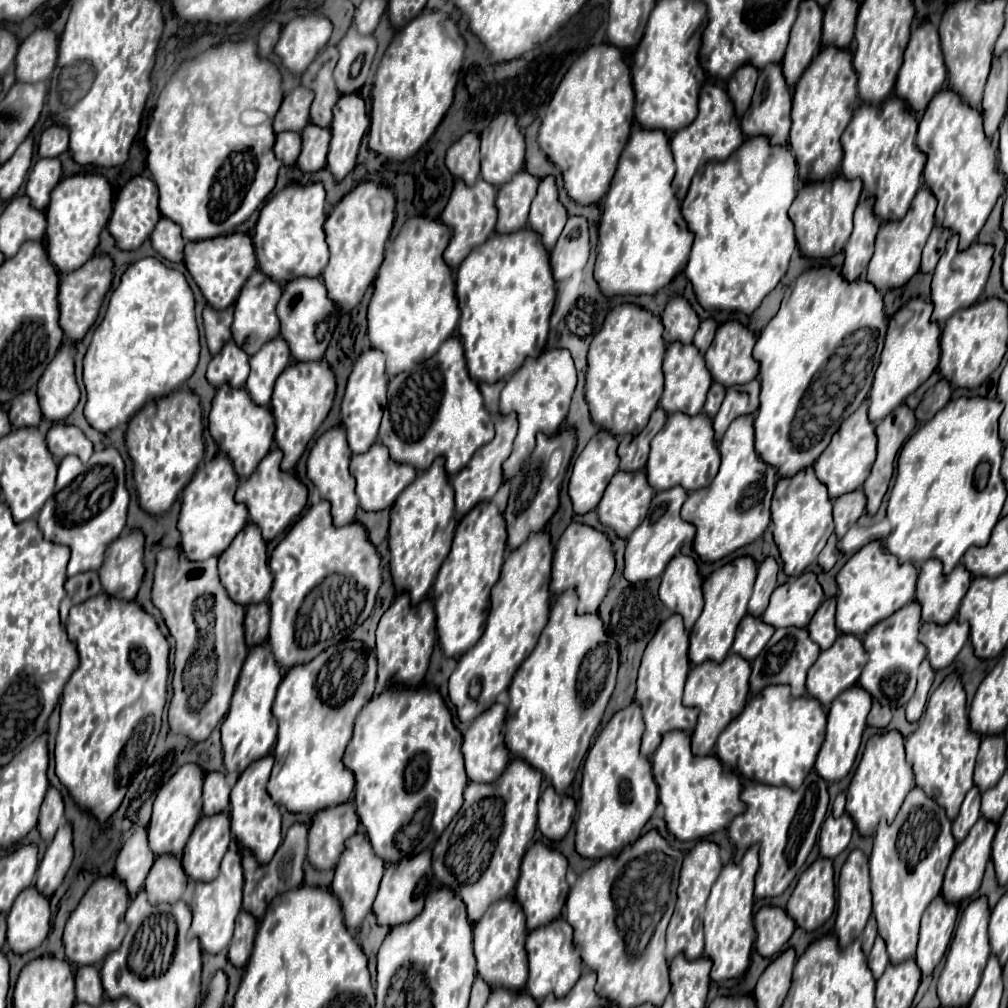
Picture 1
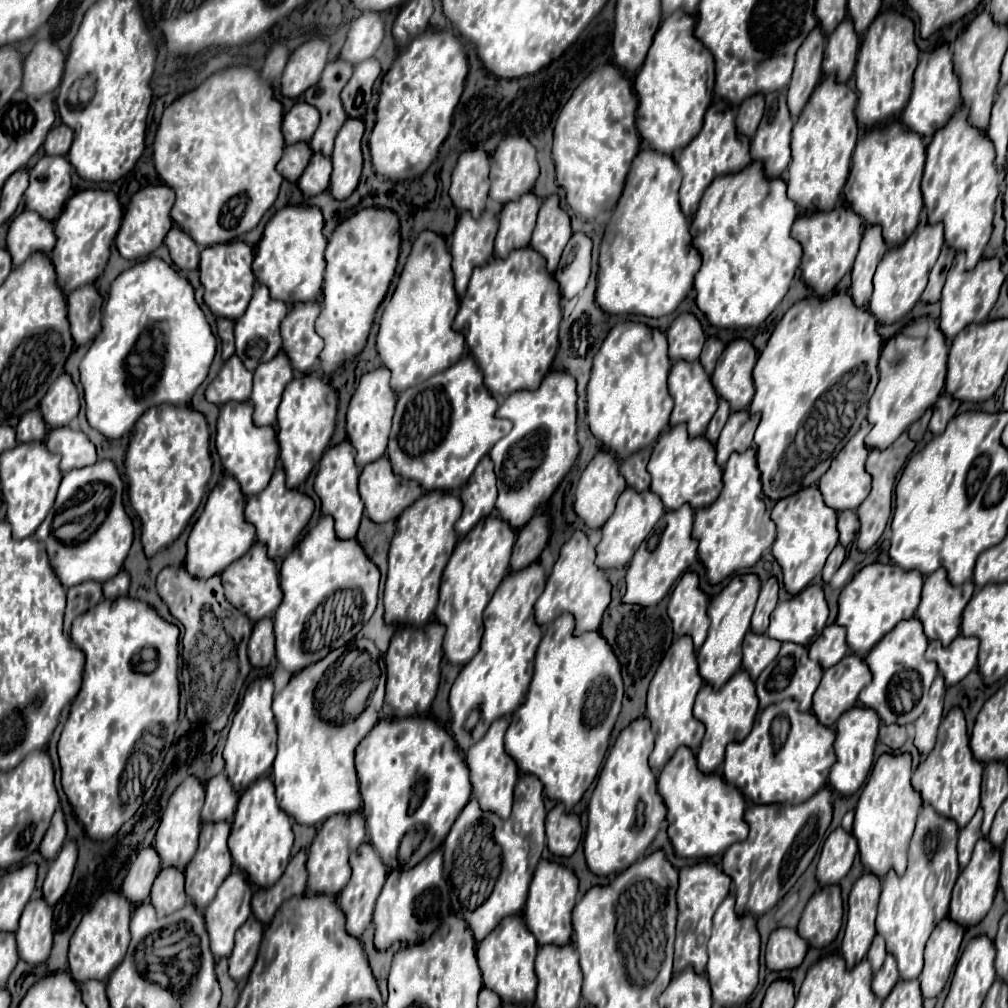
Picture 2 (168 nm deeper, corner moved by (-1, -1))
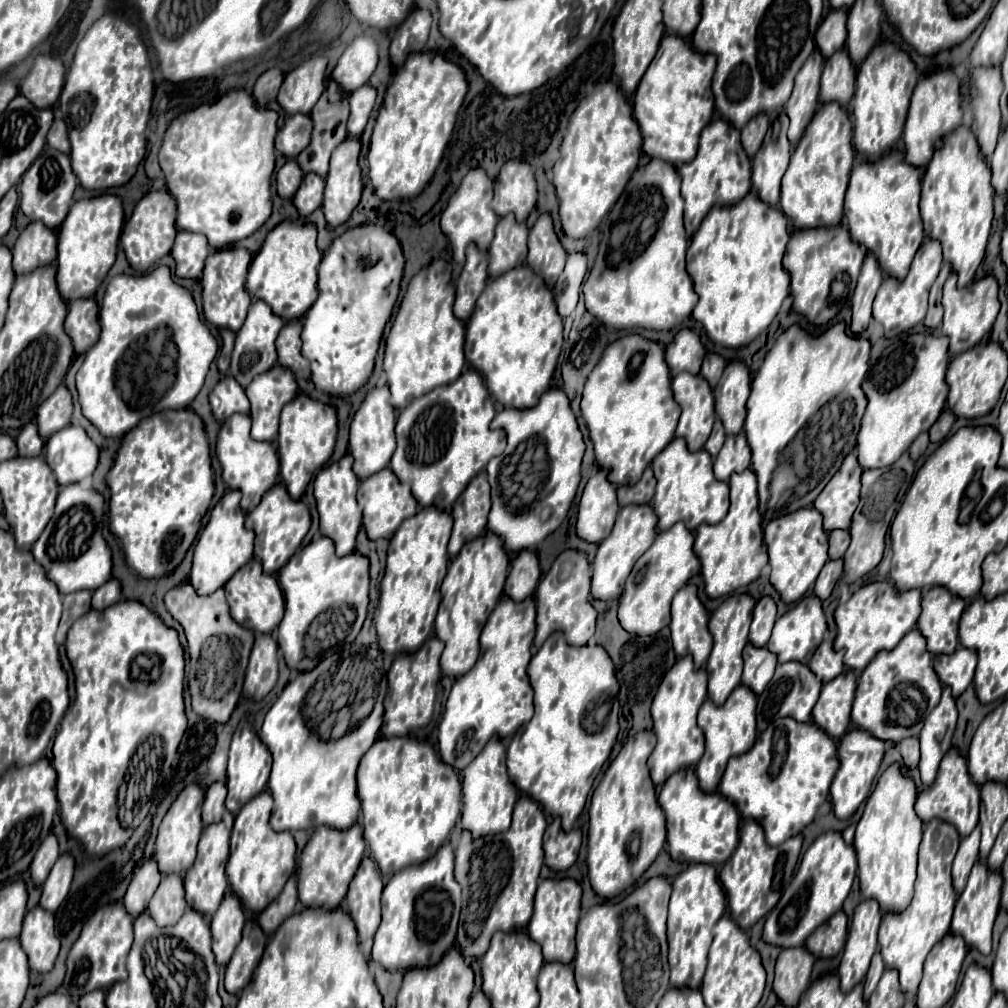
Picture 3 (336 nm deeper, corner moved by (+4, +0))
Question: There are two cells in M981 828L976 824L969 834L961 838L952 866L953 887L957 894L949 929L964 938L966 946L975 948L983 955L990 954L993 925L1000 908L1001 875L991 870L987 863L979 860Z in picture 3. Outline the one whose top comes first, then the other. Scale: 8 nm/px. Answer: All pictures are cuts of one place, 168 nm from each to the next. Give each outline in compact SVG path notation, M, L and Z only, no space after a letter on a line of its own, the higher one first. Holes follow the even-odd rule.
M976 824L969 834L961 838L952 866L953 887L956 894L960 894L968 880L975 861L979 860L979 844L981 828Z
M977 860L968 874L964 890L957 894L956 902L953 906L951 924L949 925L951 933L962 936L966 946L975 948L983 955L991 952L993 925L1000 908L1002 884L1003 880L1001 880L999 871L991 870L987 863Z

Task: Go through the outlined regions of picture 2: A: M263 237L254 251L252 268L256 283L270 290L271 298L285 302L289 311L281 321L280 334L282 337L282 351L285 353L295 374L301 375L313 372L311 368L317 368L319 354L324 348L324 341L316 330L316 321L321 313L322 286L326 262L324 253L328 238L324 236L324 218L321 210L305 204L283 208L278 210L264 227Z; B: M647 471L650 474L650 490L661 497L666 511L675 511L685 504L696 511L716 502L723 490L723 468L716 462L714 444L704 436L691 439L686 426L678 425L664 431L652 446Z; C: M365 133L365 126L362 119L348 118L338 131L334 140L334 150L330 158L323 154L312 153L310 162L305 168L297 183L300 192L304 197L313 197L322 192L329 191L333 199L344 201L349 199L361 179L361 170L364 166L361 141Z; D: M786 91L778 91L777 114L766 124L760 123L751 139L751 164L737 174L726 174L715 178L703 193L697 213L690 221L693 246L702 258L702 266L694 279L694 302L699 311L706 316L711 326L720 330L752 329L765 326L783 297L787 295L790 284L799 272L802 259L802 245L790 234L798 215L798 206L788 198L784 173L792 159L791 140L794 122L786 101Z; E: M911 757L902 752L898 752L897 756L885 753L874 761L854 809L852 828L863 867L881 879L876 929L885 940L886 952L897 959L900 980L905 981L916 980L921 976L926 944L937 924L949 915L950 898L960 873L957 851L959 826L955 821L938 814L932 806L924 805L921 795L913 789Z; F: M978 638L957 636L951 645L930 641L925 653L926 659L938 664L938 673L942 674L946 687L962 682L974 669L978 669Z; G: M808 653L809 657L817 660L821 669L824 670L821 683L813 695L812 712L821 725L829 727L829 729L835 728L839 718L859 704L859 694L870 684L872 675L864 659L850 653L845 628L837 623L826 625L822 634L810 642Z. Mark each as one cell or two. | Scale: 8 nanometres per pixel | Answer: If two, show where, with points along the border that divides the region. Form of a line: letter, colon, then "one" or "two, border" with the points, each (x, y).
A: two, border (319, 300), (297, 302), (289, 310)
B: one
C: two, border (330, 158), (331, 170), (328, 190)
D: two, border (752, 161), (756, 160), (761, 165), (764, 174), (771, 180), (776, 177), (782, 178)
E: two, border (923, 804), (909, 839), (905, 870), (901, 874), (889, 871), (881, 879)
F: one
G: two, border (849, 653), (836, 663), (824, 671)

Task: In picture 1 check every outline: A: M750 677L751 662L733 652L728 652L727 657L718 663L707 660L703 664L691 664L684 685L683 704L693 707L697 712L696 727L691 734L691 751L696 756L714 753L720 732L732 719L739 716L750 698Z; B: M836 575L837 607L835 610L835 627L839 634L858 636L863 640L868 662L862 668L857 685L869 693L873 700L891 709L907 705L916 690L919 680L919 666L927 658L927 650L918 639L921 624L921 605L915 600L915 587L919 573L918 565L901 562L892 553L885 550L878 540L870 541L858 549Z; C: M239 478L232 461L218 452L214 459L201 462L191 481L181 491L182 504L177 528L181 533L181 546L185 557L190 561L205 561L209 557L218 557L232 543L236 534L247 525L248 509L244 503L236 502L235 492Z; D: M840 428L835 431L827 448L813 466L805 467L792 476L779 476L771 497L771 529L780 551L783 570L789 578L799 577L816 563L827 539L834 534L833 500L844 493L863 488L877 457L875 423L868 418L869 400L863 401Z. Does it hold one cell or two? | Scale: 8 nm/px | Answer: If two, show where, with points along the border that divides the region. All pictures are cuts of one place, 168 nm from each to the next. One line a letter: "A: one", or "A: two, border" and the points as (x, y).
A: one
B: two, border (914, 600), (907, 602), (897, 611), (880, 620), (862, 638)
C: one
D: two, border (813, 466), (815, 476), (824, 485), (828, 496), (832, 500)

